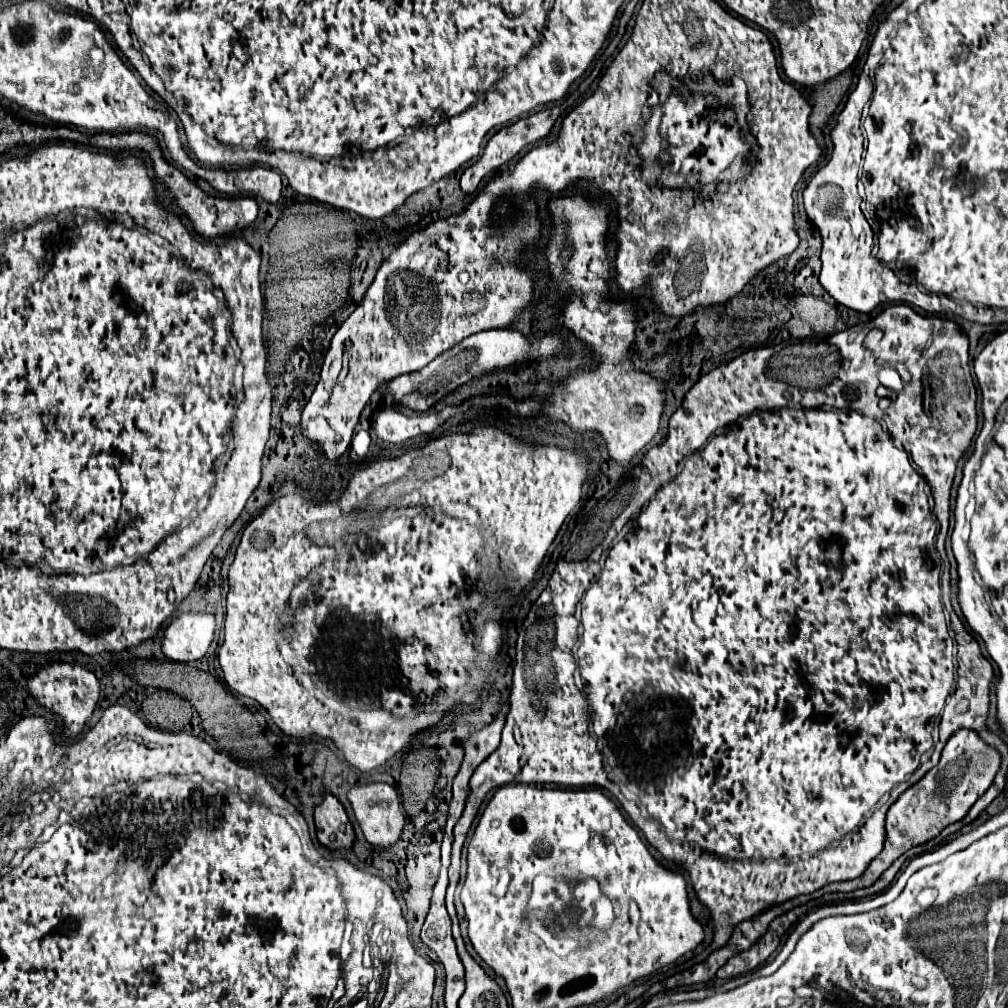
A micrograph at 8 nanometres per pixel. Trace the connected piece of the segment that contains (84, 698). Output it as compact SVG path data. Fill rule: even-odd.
M54 663L42 671L38 671L30 681L28 681L30 693L36 697L36 701L50 709L52 713L60 715L64 719L64 735L76 737L88 717L94 711L94 705L98 703L100 697L100 683L92 671L80 665L68 665L68 663Z

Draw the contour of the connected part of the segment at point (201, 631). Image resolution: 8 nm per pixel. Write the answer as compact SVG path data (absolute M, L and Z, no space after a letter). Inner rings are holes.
M180 613L164 627L162 653L178 663L202 659L214 639L214 615L210 613Z

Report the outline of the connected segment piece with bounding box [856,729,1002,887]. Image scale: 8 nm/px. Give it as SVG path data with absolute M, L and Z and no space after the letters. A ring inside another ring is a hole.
M958 729L954 737L948 739L940 763L930 769L916 785L906 789L898 801L888 809L886 817L886 843L882 853L868 865L860 881L856 879L856 887L872 885L902 853L910 847L922 845L936 835L950 823L960 821L968 809L976 803L980 795L992 785L998 769L1000 769L1000 753L990 747L976 731Z

